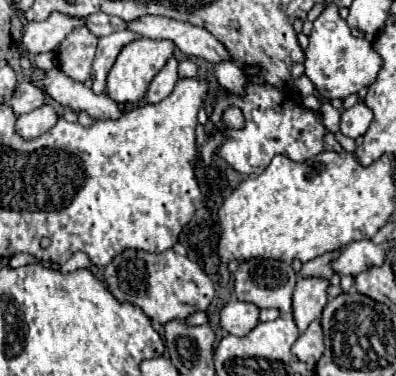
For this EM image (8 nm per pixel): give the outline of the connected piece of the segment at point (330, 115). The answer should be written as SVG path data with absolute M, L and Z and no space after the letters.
M322 104L320 106L320 118L322 118L322 124L330 130L330 132L338 132L340 128L340 110L334 108L332 104Z

